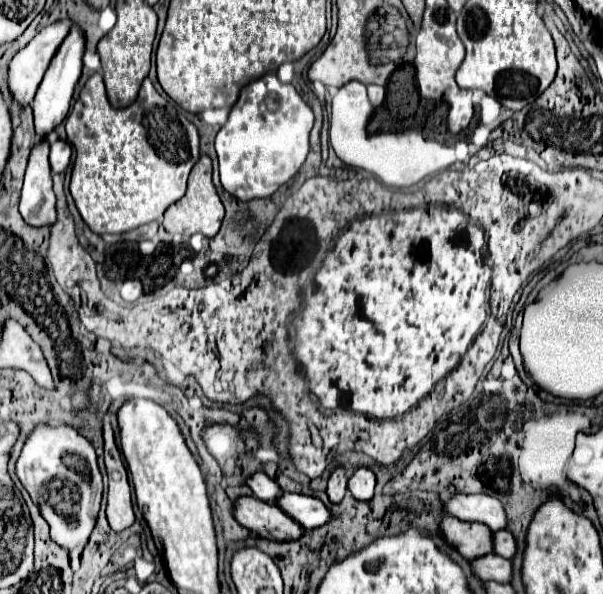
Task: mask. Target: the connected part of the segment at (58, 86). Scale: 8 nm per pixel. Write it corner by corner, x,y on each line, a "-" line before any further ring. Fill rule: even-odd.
72,27
68,37
64,39
64,43
58,47
56,55
50,61
50,67
38,87
36,99
34,99
34,125
36,125
36,133
38,137
46,137
48,133
54,131
54,127
58,123
62,123
62,119
68,115
70,109
70,101
74,95
74,87
82,75
82,57
84,57
84,49
86,49
86,35
80,27

